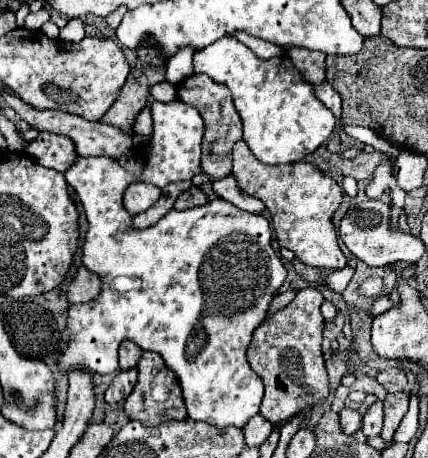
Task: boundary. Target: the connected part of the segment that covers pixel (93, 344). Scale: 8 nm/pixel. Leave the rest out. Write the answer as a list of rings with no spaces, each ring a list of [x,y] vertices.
[[[183,101],[155,103],[155,123],[177,123],[177,133],[155,133],[155,143],[149,143],[149,147],[143,149],[145,167],[139,177],[109,157],[79,157],[65,171],[65,179],[79,195],[89,221],[83,243],[83,265],[101,277],[101,293],[89,303],[69,305],[69,341],[57,367],[61,373],[81,367],[91,373],[111,375],[119,368],[121,341],[129,339],[143,351],[157,351],[163,355],[165,365],[175,371],[181,383],[187,415],[193,421],[205,421],[215,427],[243,427],[259,413],[263,399],[263,383],[259,375],[251,371],[245,351],[253,331],[263,321],[273,295],[277,295],[283,285],[287,271],[271,247],[269,221],[263,215],[249,215],[225,199],[213,199],[203,207],[185,211],[169,211],[155,225],[133,229],[131,217],[121,205],[121,191],[125,191],[129,183],[151,179],[153,185],[167,185],[191,180],[201,173],[201,139],[205,133],[201,113]]]

